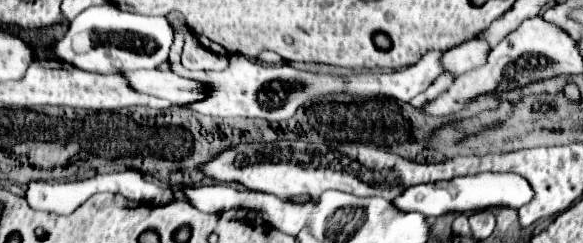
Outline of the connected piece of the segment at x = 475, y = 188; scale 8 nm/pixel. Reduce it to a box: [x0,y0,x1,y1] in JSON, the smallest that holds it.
[394,173,534,217]

